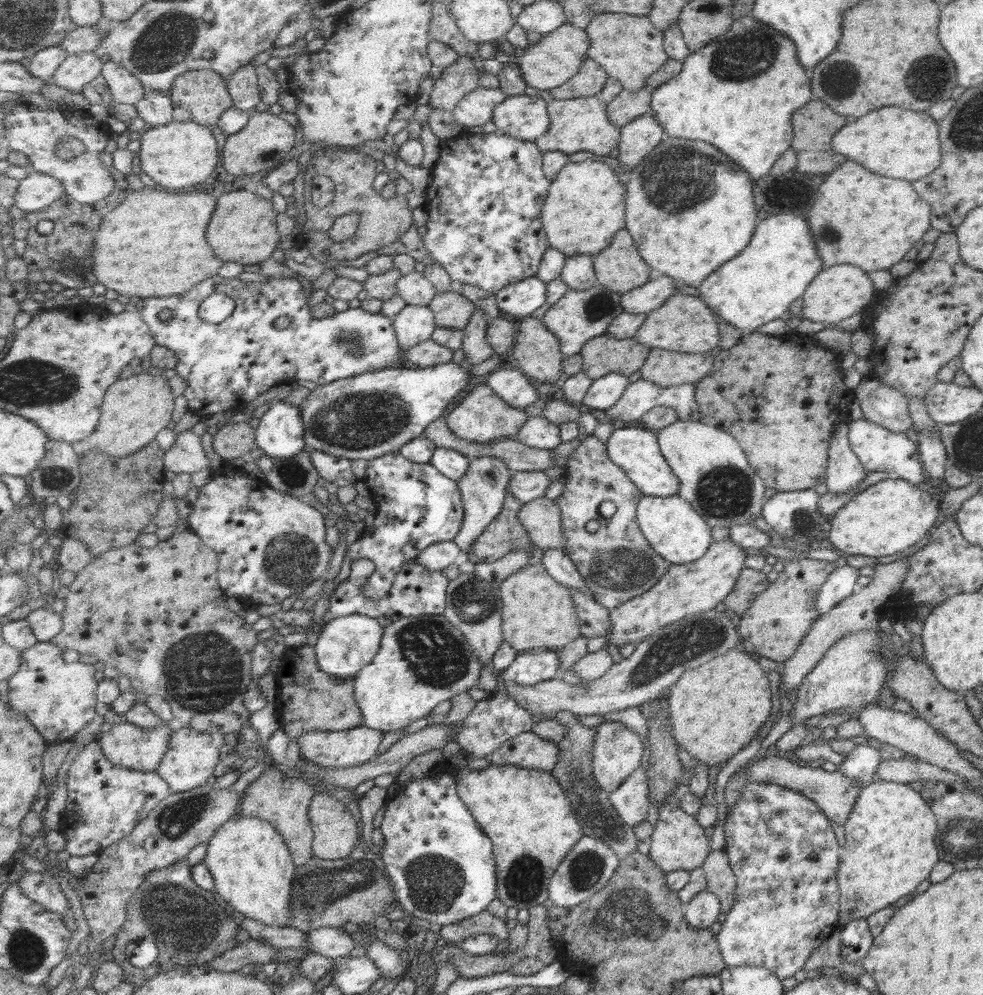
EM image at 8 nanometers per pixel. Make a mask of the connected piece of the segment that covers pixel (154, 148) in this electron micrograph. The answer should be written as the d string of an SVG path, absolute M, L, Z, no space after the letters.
M174 121L167 125L154 127L143 135L140 159L143 171L161 188L170 191L188 188L206 182L222 162L222 141L214 136L212 128L198 122Z

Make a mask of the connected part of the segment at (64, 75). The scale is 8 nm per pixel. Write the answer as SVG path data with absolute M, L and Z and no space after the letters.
M101 52L70 55L53 76L53 83L74 92L84 92L91 82L103 74L105 65Z

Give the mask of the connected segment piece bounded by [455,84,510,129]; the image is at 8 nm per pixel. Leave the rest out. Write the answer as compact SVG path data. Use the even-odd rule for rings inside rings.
M483 84L459 102L455 110L457 122L463 124L466 129L482 127L486 122L493 122L495 108L506 102L508 97L510 96L500 87L490 88Z

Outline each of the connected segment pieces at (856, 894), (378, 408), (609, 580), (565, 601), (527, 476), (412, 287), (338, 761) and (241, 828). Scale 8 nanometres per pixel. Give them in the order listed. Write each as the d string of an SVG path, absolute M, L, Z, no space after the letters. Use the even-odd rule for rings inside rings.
M876 780L862 788L844 823L844 830L844 846L836 872L840 889L836 927L842 928L850 919L868 918L875 911L894 905L897 900L902 901L930 876L934 864L938 862L938 848L934 842L938 830L936 815L932 814L920 792L914 791L909 784Z
M459 357L448 364L430 368L404 364L343 378L327 385L319 385L300 405L300 409L304 411L307 443L316 450L350 460L364 458L370 461L399 452L411 440L424 436L425 430L433 422L442 418L446 408L454 402L454 398L458 394L462 396L462 390L466 390L468 380L472 378L468 367L469 365L463 361L463 358Z
M594 434L589 435L582 440L581 445L574 450L574 454L567 462L570 477L567 482L565 493L558 498L557 503L562 509L563 525L565 535L567 536L566 552L574 559L578 568L583 572L591 594L600 601L602 605L610 610L616 610L623 606L625 602L639 597L654 588L662 577L672 568L673 562L670 562L664 555L657 551L652 543L647 539L647 535L641 529L639 523L639 504L646 496L644 491L628 476L628 473L622 466L618 466L612 460L608 450L608 445L597 438ZM612 501L617 505L617 512L610 518L602 517L600 506L604 502ZM592 520L597 520L599 529L592 533L588 530L588 524Z
M540 561L532 562L528 568L523 568L504 582L503 599L504 635L506 635L506 641L512 643L512 646L520 652L546 648L560 653L568 644L575 642L583 635L580 611L571 590L559 579L554 578Z
M515 471L512 475L509 493L515 494L522 502L546 497L551 485L551 476L546 471Z
M412 272L404 275L398 282L399 294L402 295L410 305L429 306L439 293L434 282L430 281L424 272Z
M363 724L361 727L347 731L314 731L302 733L297 741L301 750L301 757L324 768L355 767L374 761L378 758L380 746L384 742L386 733L383 730Z
M236 816L220 827L215 837L208 843L208 851L204 862L214 873L217 893L222 894L241 914L264 924L284 927L291 924L292 890L295 889L295 878L298 866L288 846L287 839L274 826L274 823L254 816Z

